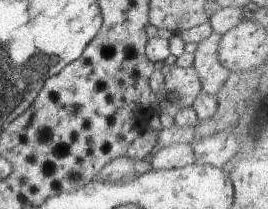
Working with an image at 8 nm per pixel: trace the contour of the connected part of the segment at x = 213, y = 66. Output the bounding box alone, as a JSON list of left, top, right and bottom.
[193,33,230,96]

